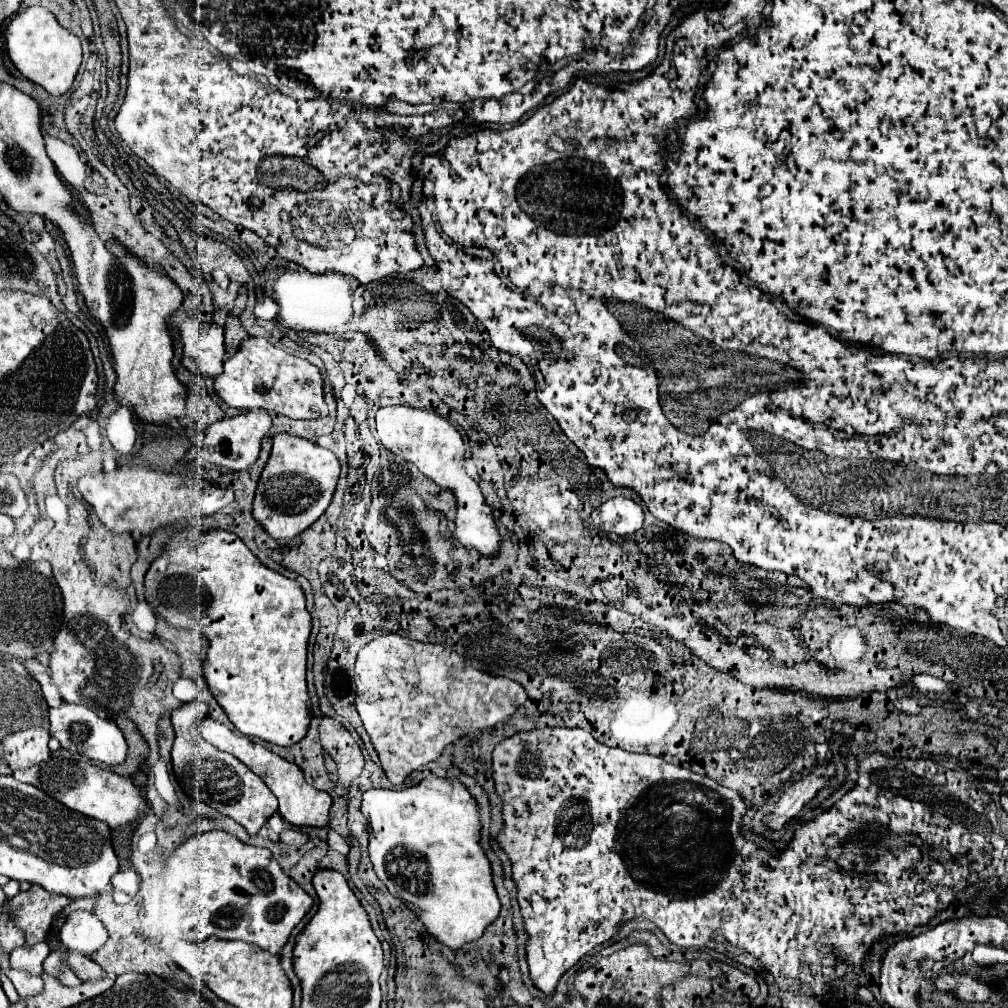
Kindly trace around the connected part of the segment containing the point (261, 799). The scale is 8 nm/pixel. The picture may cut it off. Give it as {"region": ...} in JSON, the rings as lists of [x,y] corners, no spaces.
{"region":[[[193,700],[171,714],[171,722],[175,728],[171,758],[177,782],[187,796],[201,800],[217,812],[237,820],[249,834],[257,834],[261,826],[265,826],[267,820],[277,812],[277,798],[265,786],[265,782],[255,776],[241,760],[217,750],[199,734],[199,722],[207,716],[207,712],[209,708],[205,702]]]}

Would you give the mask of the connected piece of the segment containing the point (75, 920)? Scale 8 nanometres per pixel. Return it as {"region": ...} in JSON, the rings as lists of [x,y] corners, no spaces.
{"region":[[[73,912],[59,930],[61,942],[67,950],[77,950],[85,956],[91,956],[107,942],[107,930],[95,914]]]}

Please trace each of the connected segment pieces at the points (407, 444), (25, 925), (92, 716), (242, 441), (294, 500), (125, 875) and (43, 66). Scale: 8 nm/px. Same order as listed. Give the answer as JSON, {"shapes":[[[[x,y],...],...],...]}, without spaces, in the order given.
{"shapes":[[[[411,406],[379,408],[375,412],[375,424],[377,424],[377,436],[389,452],[405,458],[407,462],[413,462],[423,476],[455,492],[457,496],[455,534],[459,542],[469,550],[481,552],[483,556],[495,556],[497,550],[501,548],[501,534],[495,528],[493,516],[485,510],[487,504],[481,494],[481,488],[465,472],[465,446],[457,428],[431,410],[419,410]]],[[[33,884],[27,892],[19,892],[13,898],[7,898],[3,910],[7,910],[17,928],[25,932],[27,944],[37,944],[47,938],[53,916],[59,914],[71,898],[51,894],[39,884]]],[[[63,702],[59,708],[49,710],[49,720],[51,720],[51,734],[61,742],[61,746],[73,754],[83,754],[91,760],[103,762],[107,766],[115,766],[125,762],[127,756],[127,742],[123,732],[113,720],[103,720],[99,718],[91,708],[79,706],[79,704],[69,704]]],[[[247,410],[237,416],[225,416],[223,420],[211,424],[205,432],[205,442],[201,448],[201,458],[231,470],[247,470],[251,468],[261,452],[261,442],[271,428],[271,416],[267,410]]],[[[275,434],[271,458],[261,474],[257,494],[253,500],[255,520],[269,532],[273,538],[295,538],[307,530],[331,504],[341,464],[331,450],[321,448],[315,442],[309,442],[291,434]]],[[[121,870],[113,876],[113,898],[117,904],[127,904],[141,886],[141,876],[135,870]]],[[[29,6],[19,10],[5,28],[5,44],[11,62],[25,78],[43,86],[53,96],[61,96],[71,88],[81,66],[81,40],[65,30],[47,8]]]]}

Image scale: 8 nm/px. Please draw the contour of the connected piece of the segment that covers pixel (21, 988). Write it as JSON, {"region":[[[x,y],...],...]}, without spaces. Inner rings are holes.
{"region":[[[9,970],[7,972],[9,980],[15,984],[17,992],[21,998],[29,998],[29,996],[35,996],[43,990],[43,980],[39,976],[31,976],[29,972],[23,972],[23,970]]]}

